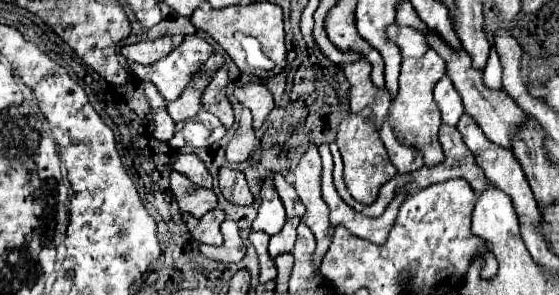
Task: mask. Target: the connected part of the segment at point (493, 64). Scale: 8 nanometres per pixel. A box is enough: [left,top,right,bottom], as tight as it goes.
[483,48,503,92]

